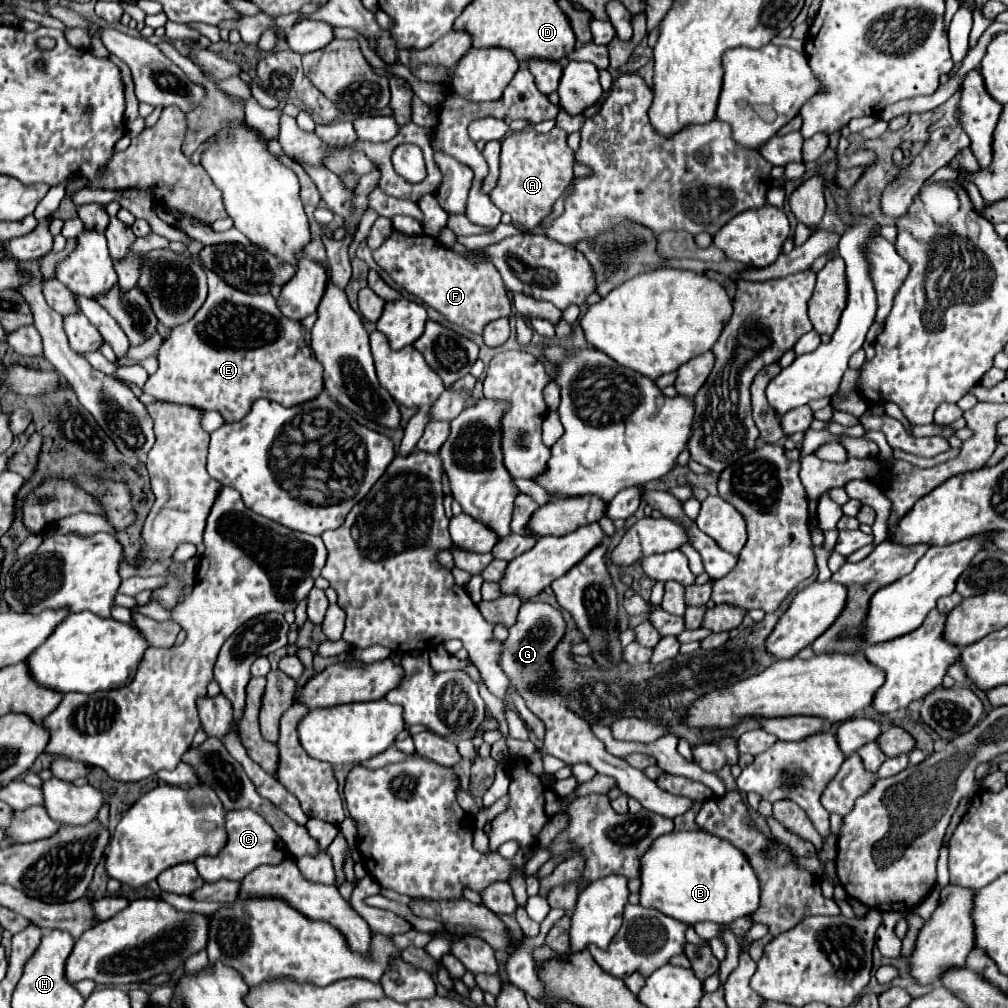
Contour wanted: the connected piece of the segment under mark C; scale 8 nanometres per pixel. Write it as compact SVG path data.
M250 810L228 812L226 830L228 830L228 844L222 848L222 852L218 852L216 856L200 856L194 862L204 882L214 882L220 878L242 880L246 874L250 874L254 868L262 864L282 864L286 858L290 858L290 852L284 846L282 838L258 812Z

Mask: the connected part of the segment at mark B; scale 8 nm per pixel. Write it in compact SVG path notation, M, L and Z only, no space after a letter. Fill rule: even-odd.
M692 830L692 832L670 832L666 836L660 836L654 844L654 848L650 848L650 852L646 852L646 856L642 856L642 890L640 890L640 904L642 906L652 906L652 908L658 908L660 912L664 912L666 916L672 916L674 920L680 920L684 924L696 924L696 922L704 922L704 920L710 920L710 922L720 922L720 924L730 924L732 920L740 918L740 916L748 916L748 914L754 914L760 906L760 880L754 872L754 868L750 866L750 862L746 860L746 856L734 848L730 842L714 836L714 834L708 834L704 830Z

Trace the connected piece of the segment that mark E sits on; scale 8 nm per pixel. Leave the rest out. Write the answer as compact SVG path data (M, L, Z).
M208 272L208 298L198 314L172 330L170 338L162 344L158 354L158 370L144 384L144 392L174 404L186 404L202 410L216 410L226 422L238 422L250 412L250 404L258 398L274 400L282 406L298 406L314 400L324 392L322 364L312 354L310 330L300 320L286 318L272 294L248 296L230 288L222 278Z

